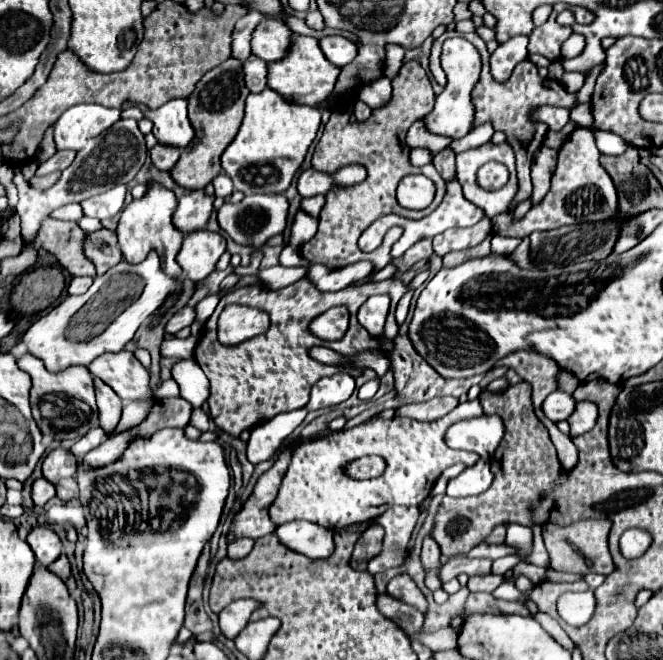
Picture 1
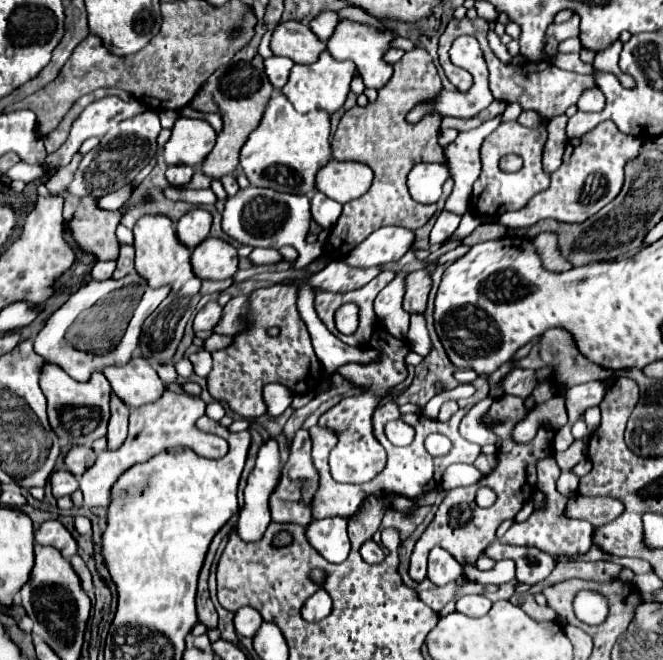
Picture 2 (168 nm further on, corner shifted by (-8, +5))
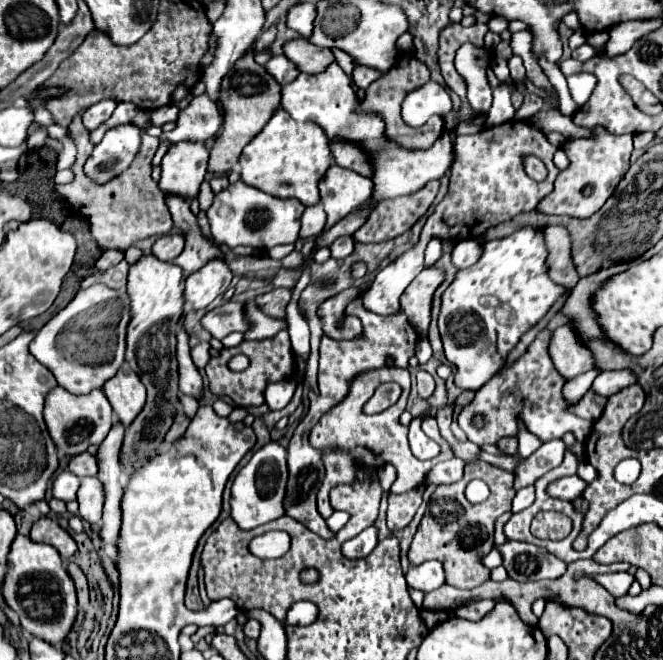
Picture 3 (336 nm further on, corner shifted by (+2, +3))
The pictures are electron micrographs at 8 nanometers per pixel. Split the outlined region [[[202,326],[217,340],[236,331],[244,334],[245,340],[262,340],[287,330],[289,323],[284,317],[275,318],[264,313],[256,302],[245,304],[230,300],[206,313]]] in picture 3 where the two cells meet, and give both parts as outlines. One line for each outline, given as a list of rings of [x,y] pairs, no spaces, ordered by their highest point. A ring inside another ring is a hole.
[[[230,300],[220,307],[214,308],[205,314],[202,326],[208,330],[215,339],[223,339],[229,333],[240,332],[245,334],[252,324],[246,318],[245,303]]]
[[[247,302],[245,304],[246,318],[249,318],[252,324],[251,329],[245,332],[245,340],[265,339],[280,333],[281,330],[287,330],[289,323],[284,317],[272,317],[257,306],[256,302]]]

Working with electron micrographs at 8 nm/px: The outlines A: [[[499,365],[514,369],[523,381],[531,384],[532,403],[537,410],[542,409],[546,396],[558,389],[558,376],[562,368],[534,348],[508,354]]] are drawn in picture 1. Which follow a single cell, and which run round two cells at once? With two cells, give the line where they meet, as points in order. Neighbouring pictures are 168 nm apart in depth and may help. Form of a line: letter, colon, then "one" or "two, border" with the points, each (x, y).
A: one

